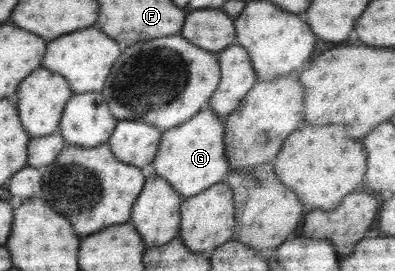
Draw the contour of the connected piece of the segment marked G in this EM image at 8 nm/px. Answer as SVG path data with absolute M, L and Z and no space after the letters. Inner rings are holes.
M208 107L200 110L188 121L175 128L167 129L161 135L156 158L151 163L155 175L164 179L182 197L192 197L202 193L212 185L223 182L231 173L230 164L224 155L224 119Z

